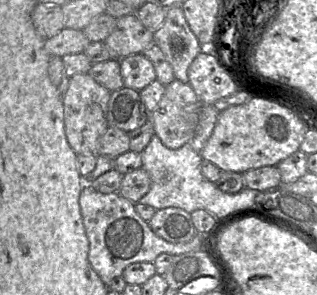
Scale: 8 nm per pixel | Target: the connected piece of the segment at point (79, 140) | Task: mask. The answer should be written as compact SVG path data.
M87 73L70 77L68 90L62 99L64 128L68 143L77 155L96 155L97 143L109 127L107 111L111 93Z

